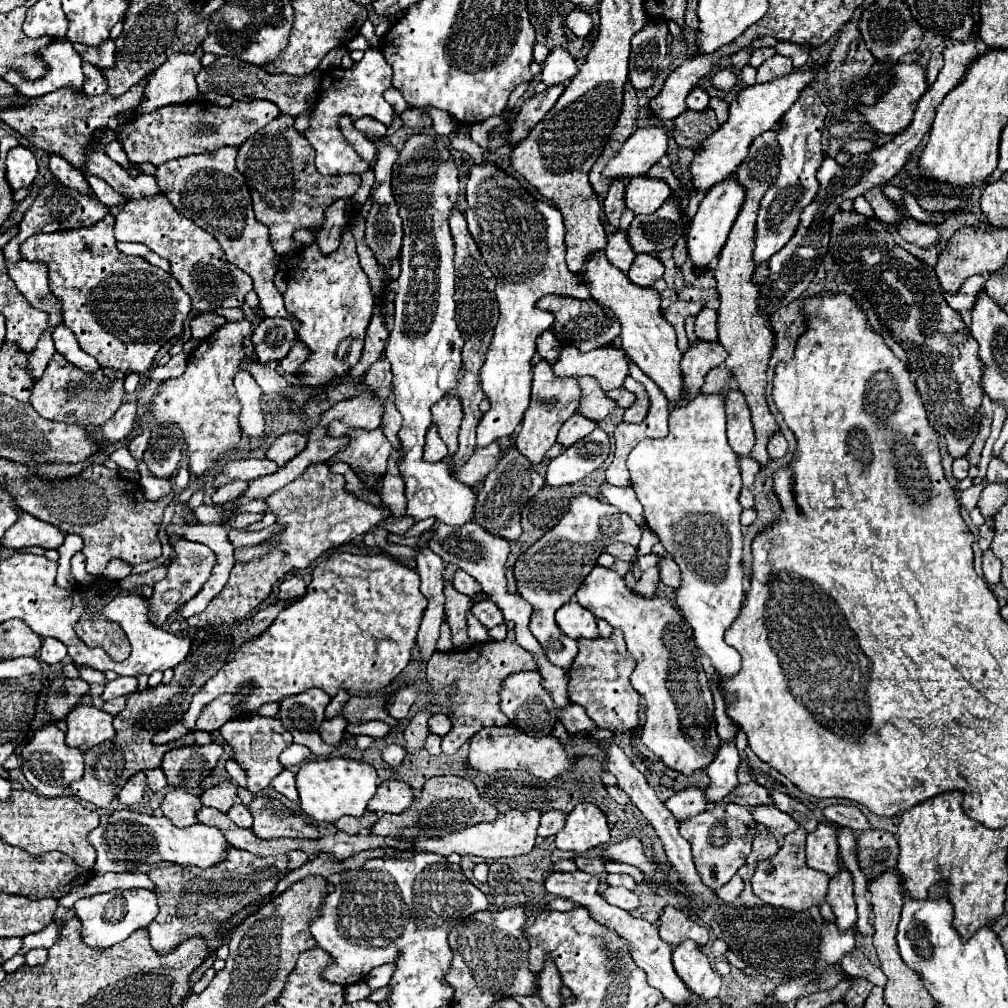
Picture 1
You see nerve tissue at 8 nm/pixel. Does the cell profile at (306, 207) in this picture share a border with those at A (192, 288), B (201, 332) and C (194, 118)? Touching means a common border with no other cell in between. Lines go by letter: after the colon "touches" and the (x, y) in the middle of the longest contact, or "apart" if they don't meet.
A: apart
B: apart
C: touches (258, 129)

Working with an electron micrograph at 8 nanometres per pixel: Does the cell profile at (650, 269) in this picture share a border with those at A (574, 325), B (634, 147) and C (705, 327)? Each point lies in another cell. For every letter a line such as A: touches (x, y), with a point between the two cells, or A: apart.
A: apart
B: apart
C: apart

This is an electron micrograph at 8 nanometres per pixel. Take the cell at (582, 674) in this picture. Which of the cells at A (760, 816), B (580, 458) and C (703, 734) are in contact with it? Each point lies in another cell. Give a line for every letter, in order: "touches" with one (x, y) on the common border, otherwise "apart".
A: apart
B: apart
C: touches (632, 658)

